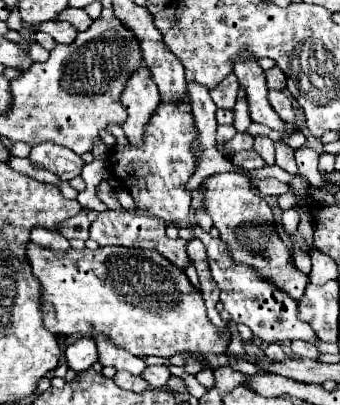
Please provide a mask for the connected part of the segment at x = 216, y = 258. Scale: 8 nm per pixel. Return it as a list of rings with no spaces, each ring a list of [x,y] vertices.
[[[190,226],[190,228],[194,230],[196,238],[202,240],[206,246],[212,278],[222,290],[220,302],[230,312],[236,324],[246,324],[252,330],[254,338],[260,338],[266,344],[284,342],[284,340],[308,340],[314,344],[318,342],[312,326],[298,318],[298,304],[294,302],[294,298],[282,294],[282,290],[274,290],[274,286],[270,286],[266,278],[258,278],[258,274],[254,274],[250,266],[240,266],[238,262],[234,262],[234,258],[230,258],[228,246],[222,240],[214,240],[208,232],[202,232],[200,226]]]

